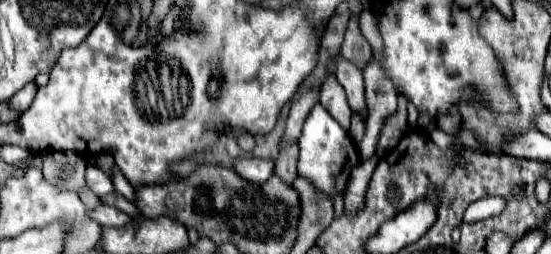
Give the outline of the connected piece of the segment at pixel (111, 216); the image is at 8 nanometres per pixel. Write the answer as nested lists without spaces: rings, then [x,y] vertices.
[[[106,204],[96,206],[92,212],[88,212],[88,216],[102,226],[114,226],[114,228],[122,228],[122,226],[126,226],[126,222],[130,222],[128,214],[124,214],[122,210],[114,208],[114,206],[106,206]]]

